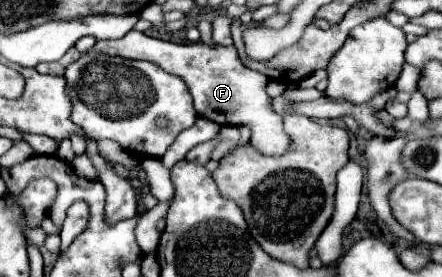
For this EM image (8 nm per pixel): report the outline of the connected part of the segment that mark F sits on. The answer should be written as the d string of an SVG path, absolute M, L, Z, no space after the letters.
M130 31L122 39L112 41L98 41L92 51L104 53L104 55L118 55L124 59L144 59L158 63L164 71L178 75L188 85L196 111L212 119L220 125L250 125L252 127L252 139L250 145L254 149L260 149L260 153L268 155L280 155L288 151L288 135L282 129L282 117L274 113L270 105L270 97L266 95L266 75L242 65L238 51L234 47L208 47L206 43L170 43L160 41L154 37L148 37L140 31Z

